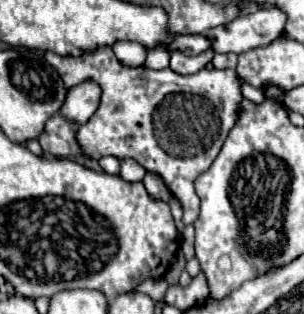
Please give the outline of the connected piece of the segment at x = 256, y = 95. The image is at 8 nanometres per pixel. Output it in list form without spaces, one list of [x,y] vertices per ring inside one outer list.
[[[242,82],[242,94],[244,94],[246,100],[250,100],[250,102],[254,102],[254,104],[262,104],[262,102],[266,100],[266,96],[264,96],[262,90],[252,88],[252,86],[246,84],[246,82]]]

